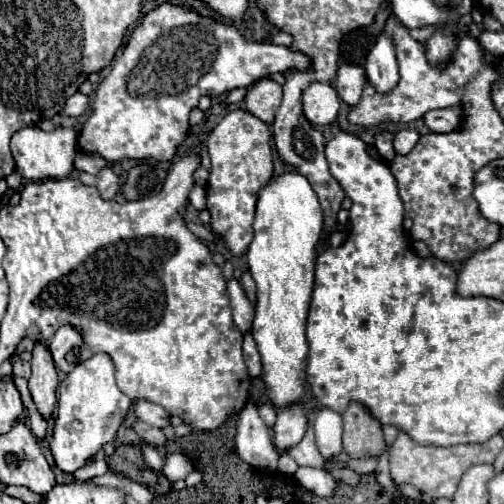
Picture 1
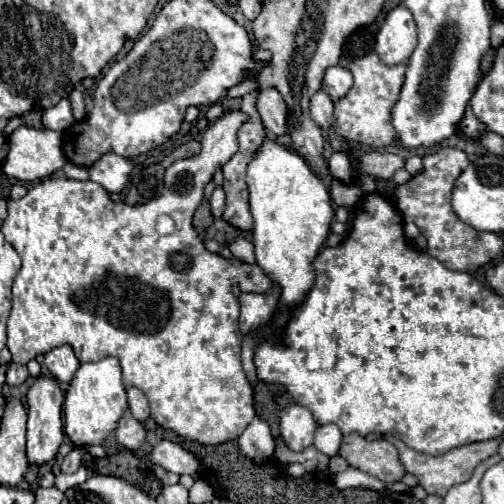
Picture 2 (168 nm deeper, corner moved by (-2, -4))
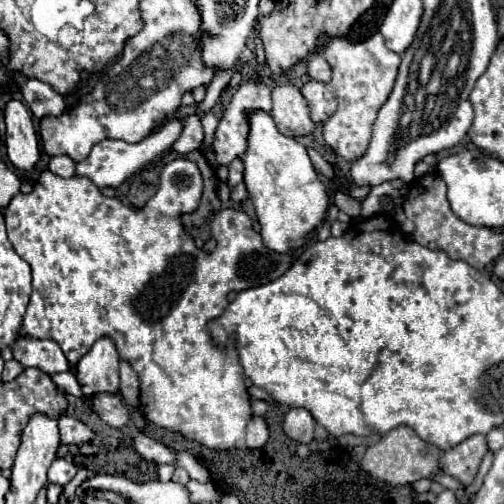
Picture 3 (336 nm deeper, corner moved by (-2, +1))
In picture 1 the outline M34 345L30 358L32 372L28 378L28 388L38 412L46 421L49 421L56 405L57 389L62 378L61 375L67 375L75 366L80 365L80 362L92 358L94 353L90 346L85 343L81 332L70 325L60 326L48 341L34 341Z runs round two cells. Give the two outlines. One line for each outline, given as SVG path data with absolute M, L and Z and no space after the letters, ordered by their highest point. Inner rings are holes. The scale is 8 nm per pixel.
M70 325L60 326L52 338L48 339L48 343L55 369L61 375L67 375L75 366L80 365L80 362L94 356L81 332Z
M34 341L34 345L30 358L32 372L28 378L28 388L38 412L49 421L56 405L58 384L62 376L55 369L48 341Z

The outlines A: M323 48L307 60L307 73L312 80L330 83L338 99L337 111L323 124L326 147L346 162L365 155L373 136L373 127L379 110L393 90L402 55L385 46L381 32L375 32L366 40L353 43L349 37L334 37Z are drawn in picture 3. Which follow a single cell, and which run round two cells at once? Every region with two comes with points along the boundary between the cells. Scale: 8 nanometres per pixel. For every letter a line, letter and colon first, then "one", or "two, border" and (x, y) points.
A: two, border (322, 52), (322, 56), (332, 69), (330, 82)

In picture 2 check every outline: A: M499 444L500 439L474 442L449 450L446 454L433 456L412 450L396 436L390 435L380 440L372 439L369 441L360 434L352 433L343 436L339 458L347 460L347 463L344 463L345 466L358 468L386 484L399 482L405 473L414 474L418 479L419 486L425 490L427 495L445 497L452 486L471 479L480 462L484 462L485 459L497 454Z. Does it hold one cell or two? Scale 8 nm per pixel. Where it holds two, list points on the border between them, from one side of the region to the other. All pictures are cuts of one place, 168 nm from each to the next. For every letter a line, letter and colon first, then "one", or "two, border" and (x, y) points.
A: two, border (386, 438), (398, 451), (399, 459), (406, 472)

